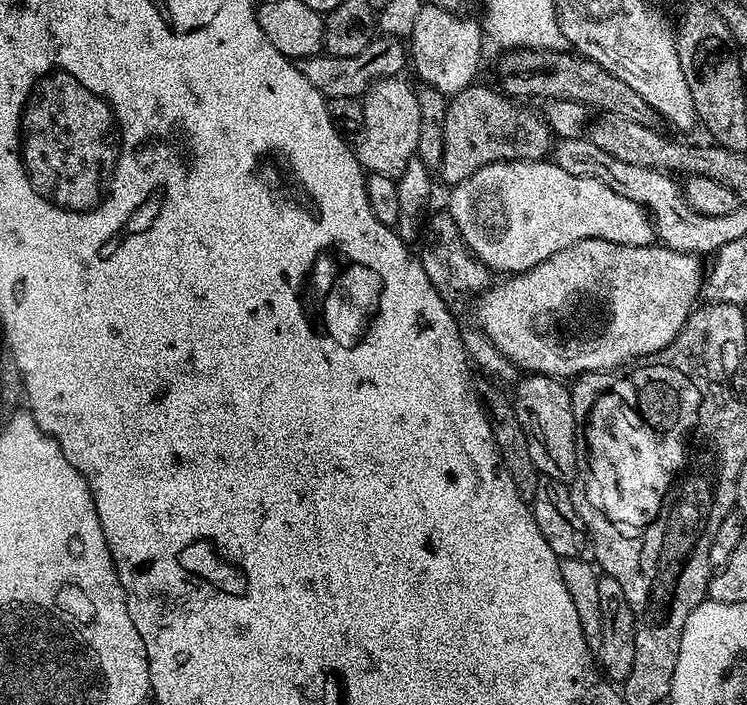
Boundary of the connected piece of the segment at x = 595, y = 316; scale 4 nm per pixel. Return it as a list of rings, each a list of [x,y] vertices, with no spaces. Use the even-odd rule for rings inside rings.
[[[579,240],[566,250],[558,250],[558,254],[550,254],[538,266],[523,274],[512,274],[507,277],[505,284],[493,283],[475,297],[476,320],[484,333],[484,337],[503,354],[508,363],[517,369],[525,368],[523,371],[538,376],[555,376],[557,378],[569,378],[568,376],[580,376],[583,372],[595,372],[601,374],[619,369],[623,360],[636,360],[639,356],[652,356],[663,353],[664,349],[675,340],[676,335],[684,329],[688,317],[692,315],[697,307],[698,297],[702,292],[702,285],[706,275],[705,265],[700,265],[701,257],[691,252],[675,252],[661,246],[659,243],[643,244],[642,246],[630,246],[629,244],[612,244],[608,240]],[[608,304],[612,304],[612,325],[608,332],[604,332],[604,319],[608,316]]]

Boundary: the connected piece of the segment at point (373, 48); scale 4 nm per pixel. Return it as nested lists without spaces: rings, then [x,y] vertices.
[[[381,35],[362,50],[362,54],[350,54],[350,58],[341,56],[329,56],[327,54],[317,54],[307,56],[299,61],[298,67],[302,74],[306,74],[306,79],[310,81],[310,86],[318,90],[328,100],[334,98],[360,98],[368,91],[369,86],[385,80],[391,76],[399,77],[405,64],[406,68],[406,44],[403,39],[395,36]]]

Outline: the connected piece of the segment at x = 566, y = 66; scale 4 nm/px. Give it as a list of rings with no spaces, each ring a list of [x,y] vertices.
[[[513,48],[505,51],[497,66],[496,72],[500,75],[499,87],[509,97],[540,96],[545,100],[569,100],[582,102],[591,108],[601,108],[604,112],[617,112],[634,122],[651,125],[654,113],[646,102],[622,78],[608,71],[605,65],[587,60],[585,56],[573,54],[568,50],[543,52],[537,48]]]

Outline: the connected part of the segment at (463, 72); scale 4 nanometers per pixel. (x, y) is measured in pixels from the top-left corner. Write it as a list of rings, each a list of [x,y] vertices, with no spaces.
[[[429,2],[423,5],[415,19],[410,37],[410,64],[416,67],[423,83],[438,90],[443,96],[453,97],[471,85],[480,68],[480,51],[486,45],[486,36],[479,19],[463,20],[463,15],[439,8]]]

